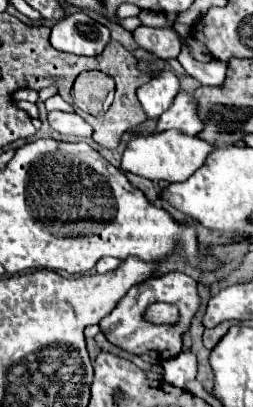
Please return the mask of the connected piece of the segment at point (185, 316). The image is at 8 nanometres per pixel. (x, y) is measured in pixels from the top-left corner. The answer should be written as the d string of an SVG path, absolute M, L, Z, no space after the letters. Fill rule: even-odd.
M172 271L172 273L166 273L166 275L160 275L160 277L152 277L140 285L134 285L126 297L122 297L116 307L112 309L112 313L108 313L98 325L100 325L100 331L106 335L106 339L132 353L132 355L150 355L152 359L156 361L166 361L166 359L172 359L176 357L180 351L182 351L182 335L188 331L190 327L190 321L194 317L194 313L198 311L200 307L200 297L198 297L198 291L196 291L196 281L192 277L188 277L186 273L180 273L180 271ZM154 301L166 301L166 303L176 303L178 309L180 309L180 321L178 325L154 325L154 323L148 323L142 319L142 313L146 311L146 307Z

